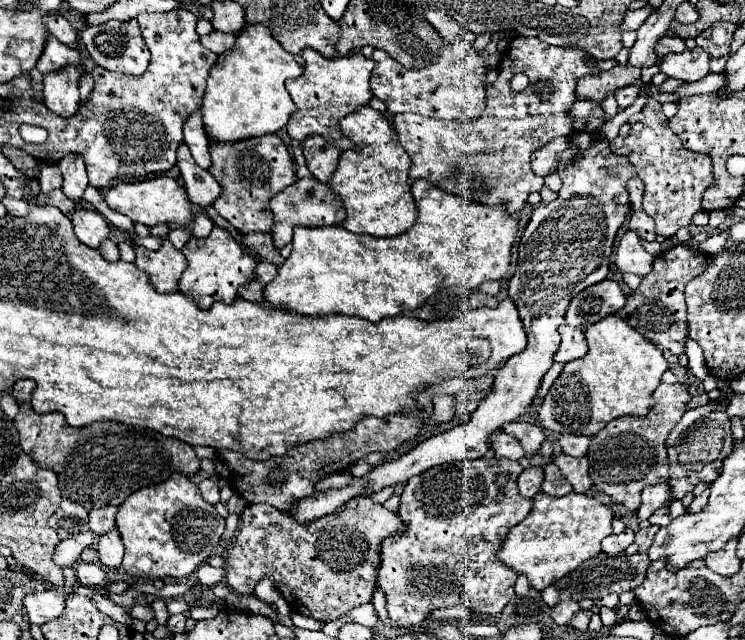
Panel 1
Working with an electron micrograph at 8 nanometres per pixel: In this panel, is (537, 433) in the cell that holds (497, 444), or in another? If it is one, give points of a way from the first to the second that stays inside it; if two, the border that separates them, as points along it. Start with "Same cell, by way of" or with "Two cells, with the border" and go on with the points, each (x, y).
Two cells, with the border (502, 431), (504, 433), (510, 434), (511, 436), (516, 436), (518, 438), (520, 445), (523, 447), (524, 455)

